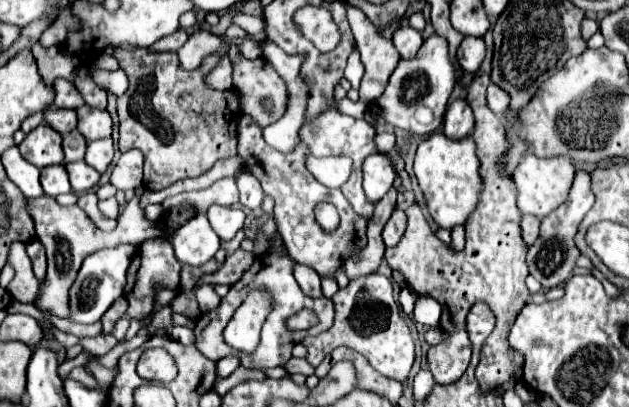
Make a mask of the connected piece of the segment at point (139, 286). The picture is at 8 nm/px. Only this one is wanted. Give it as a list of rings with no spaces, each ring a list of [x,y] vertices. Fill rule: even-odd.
[[[153,238],[147,240],[139,246],[129,272],[127,272],[127,286],[125,286],[125,298],[129,302],[127,308],[127,318],[137,318],[143,320],[151,314],[153,306],[151,306],[151,290],[153,286],[162,285],[164,283],[165,289],[176,289],[180,281],[180,271],[182,265],[175,262],[175,254],[173,254],[173,246],[171,242],[167,242],[167,238]]]

